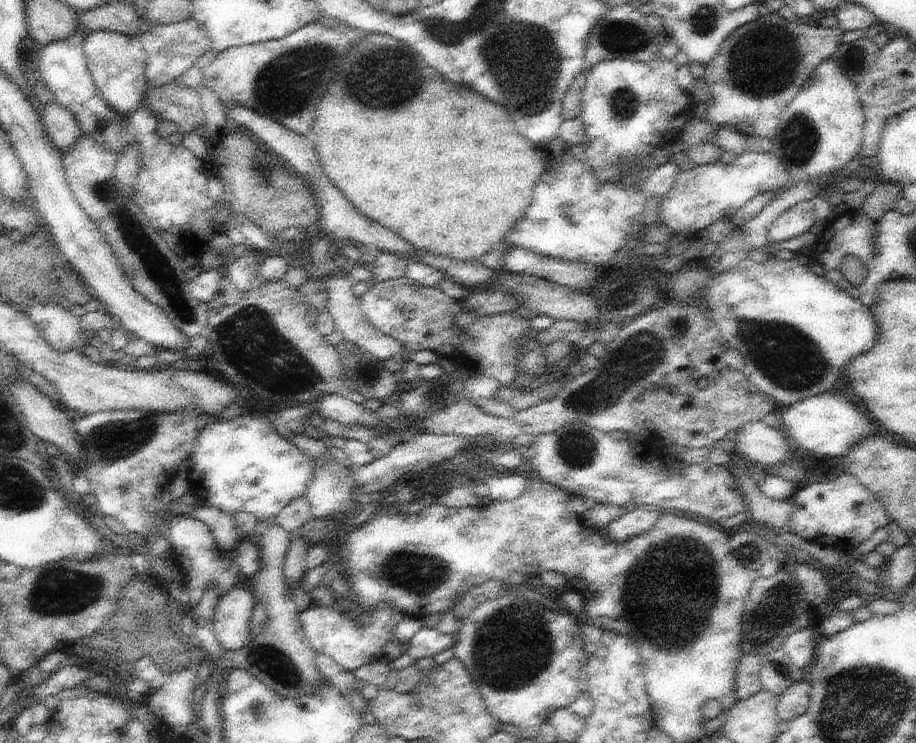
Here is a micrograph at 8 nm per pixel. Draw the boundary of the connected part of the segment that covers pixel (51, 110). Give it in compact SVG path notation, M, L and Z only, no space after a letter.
M61 103L43 104L41 108L41 119L50 140L63 155L68 154L83 133L76 116Z

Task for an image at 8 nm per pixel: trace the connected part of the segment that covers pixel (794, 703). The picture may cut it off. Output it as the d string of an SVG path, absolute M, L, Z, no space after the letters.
M806 677L795 682L783 695L780 695L777 712L781 720L792 722L802 716L810 706L810 694L812 694L812 684Z

